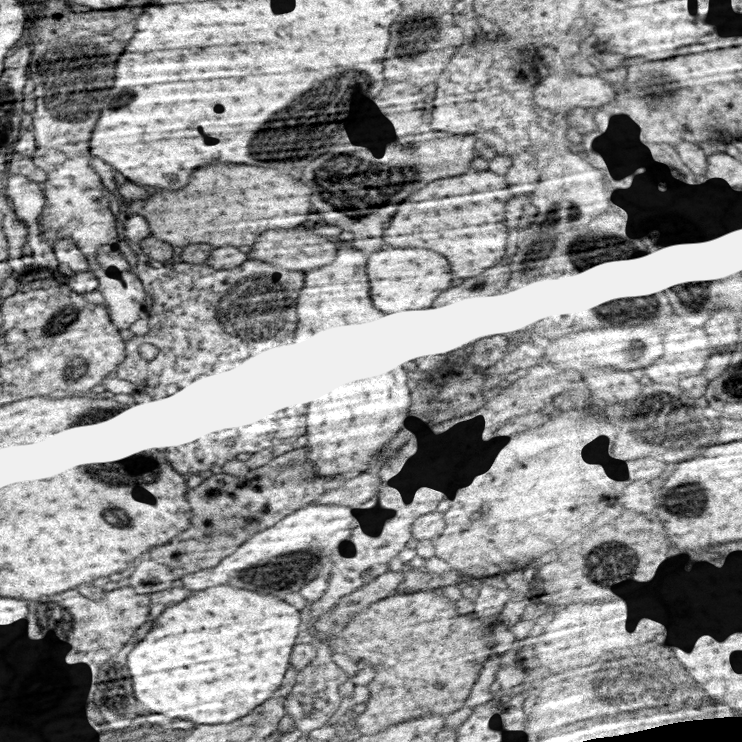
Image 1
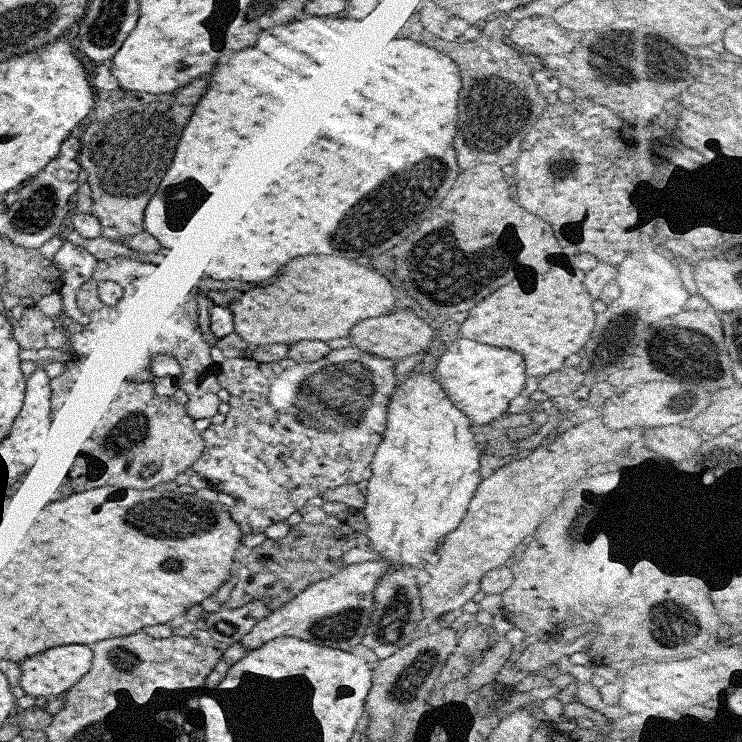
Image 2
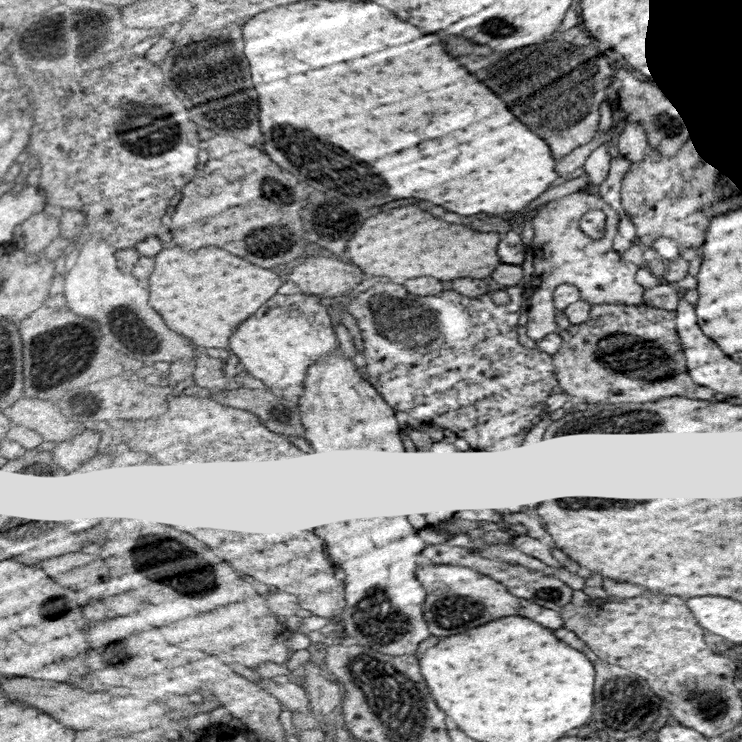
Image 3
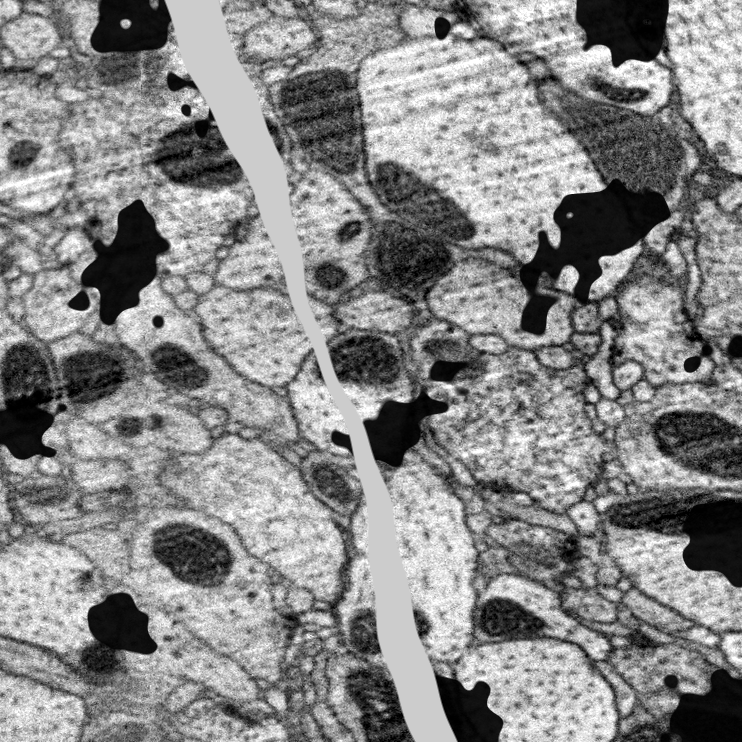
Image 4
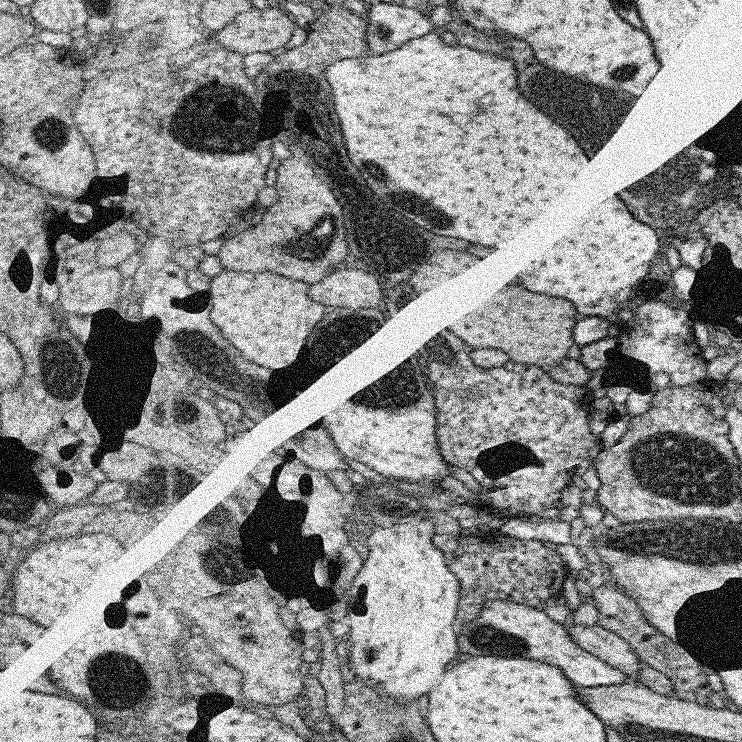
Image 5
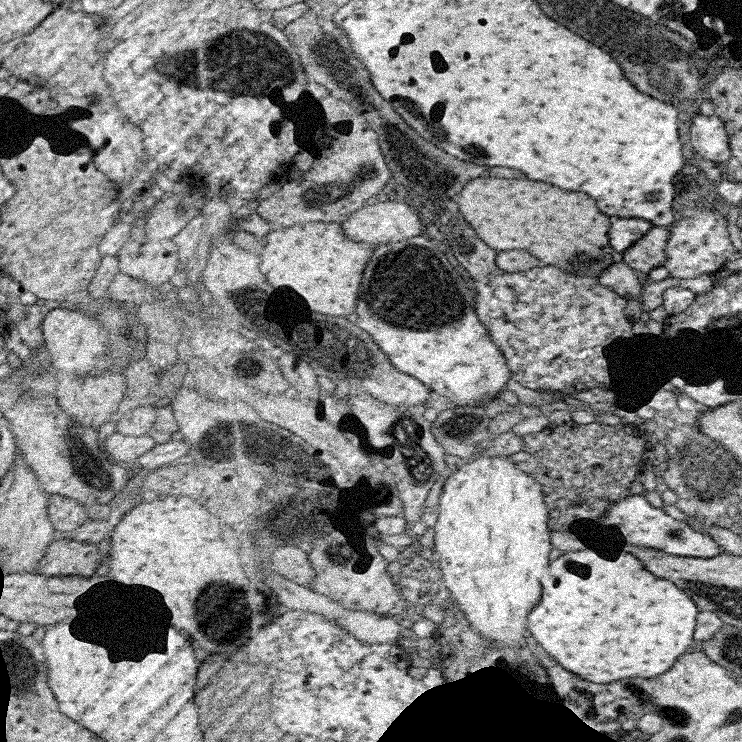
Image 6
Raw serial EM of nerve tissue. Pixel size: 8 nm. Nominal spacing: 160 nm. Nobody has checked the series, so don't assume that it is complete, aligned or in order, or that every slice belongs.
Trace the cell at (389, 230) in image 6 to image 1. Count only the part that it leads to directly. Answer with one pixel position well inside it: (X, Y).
(299, 250)

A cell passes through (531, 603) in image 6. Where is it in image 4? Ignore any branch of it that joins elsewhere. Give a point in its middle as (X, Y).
(424, 600)

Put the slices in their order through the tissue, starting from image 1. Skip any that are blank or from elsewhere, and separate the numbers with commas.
1, 2, 3, 4, 5, 6

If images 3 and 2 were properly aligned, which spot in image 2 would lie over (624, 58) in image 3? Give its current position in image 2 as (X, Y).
(61, 144)

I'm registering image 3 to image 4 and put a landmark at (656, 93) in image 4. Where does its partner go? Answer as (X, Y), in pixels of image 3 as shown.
(558, 19)

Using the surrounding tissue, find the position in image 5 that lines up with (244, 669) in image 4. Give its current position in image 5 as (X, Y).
(263, 684)

